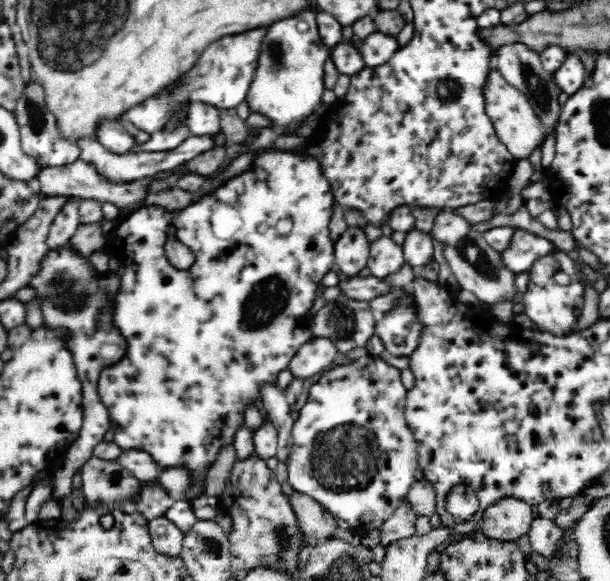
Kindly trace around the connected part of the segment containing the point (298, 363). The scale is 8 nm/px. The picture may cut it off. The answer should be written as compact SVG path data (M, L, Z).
M312 338L292 357L288 369L293 377L305 380L322 372L340 353L330 339Z

